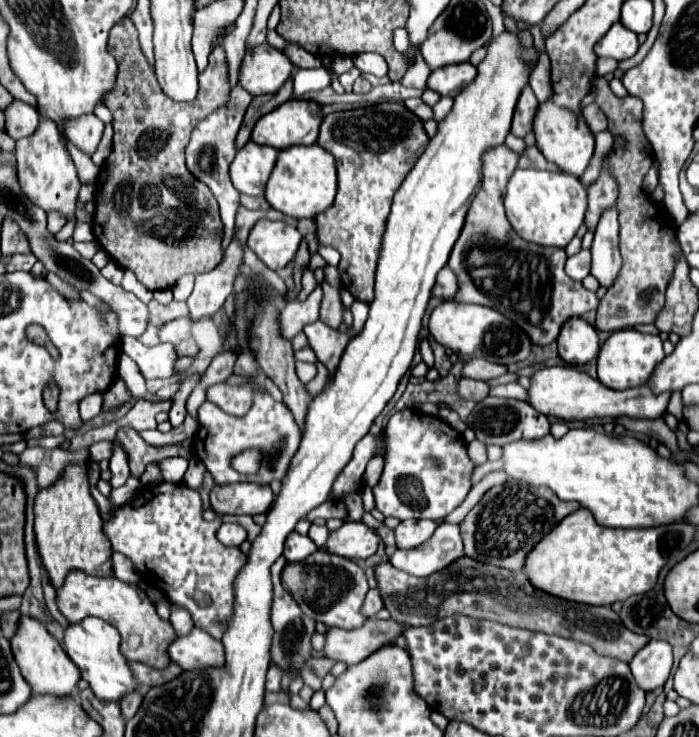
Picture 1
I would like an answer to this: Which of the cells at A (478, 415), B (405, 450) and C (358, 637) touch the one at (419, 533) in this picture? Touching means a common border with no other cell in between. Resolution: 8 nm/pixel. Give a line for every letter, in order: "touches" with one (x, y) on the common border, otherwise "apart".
A: apart
B: touches (419, 518)
C: apart

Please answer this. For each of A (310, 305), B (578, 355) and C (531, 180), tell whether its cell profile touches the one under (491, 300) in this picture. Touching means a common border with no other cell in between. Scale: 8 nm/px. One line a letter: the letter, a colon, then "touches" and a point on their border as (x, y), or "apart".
A: apart
B: touches (565, 323)
C: touches (512, 226)

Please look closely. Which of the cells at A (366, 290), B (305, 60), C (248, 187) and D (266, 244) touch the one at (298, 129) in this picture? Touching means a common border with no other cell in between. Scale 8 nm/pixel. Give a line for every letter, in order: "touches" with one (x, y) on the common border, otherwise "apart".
A: touches (319, 129)
B: apart
C: touches (264, 145)
D: apart

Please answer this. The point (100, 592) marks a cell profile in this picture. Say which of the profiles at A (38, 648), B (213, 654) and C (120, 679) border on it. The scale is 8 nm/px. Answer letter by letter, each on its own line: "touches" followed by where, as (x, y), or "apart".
A: apart
B: touches (167, 647)
C: touches (108, 623)

